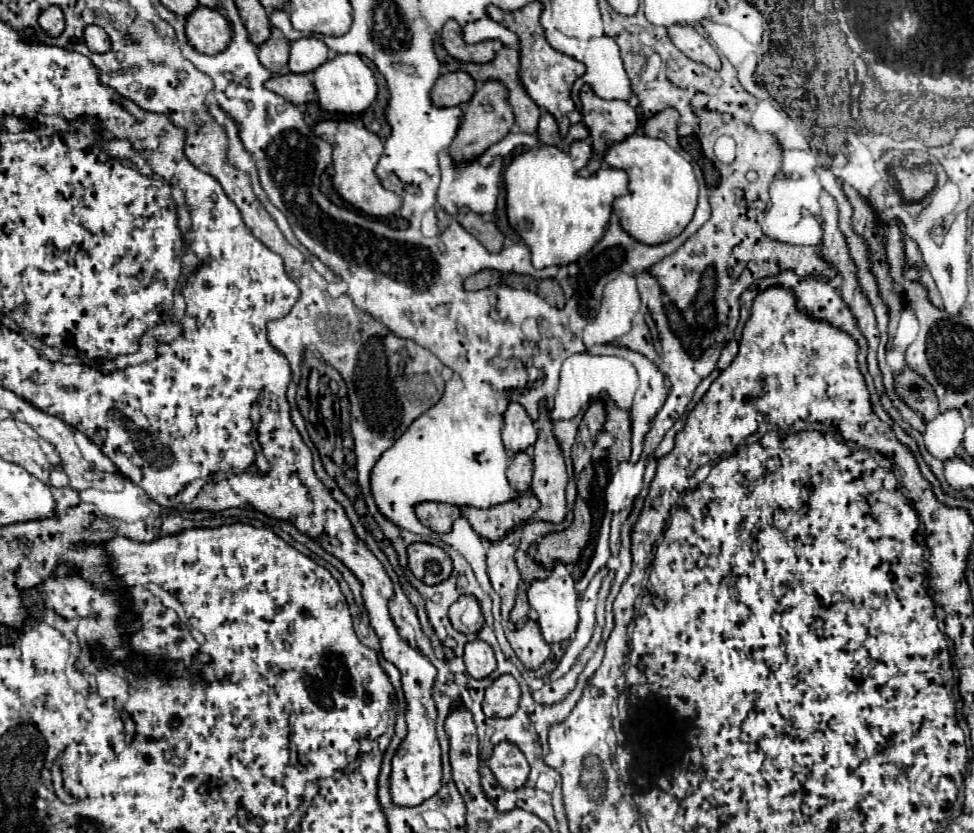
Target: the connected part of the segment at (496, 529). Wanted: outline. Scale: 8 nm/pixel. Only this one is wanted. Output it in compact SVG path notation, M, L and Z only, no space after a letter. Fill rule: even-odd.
M523 494L517 496L515 500L491 506L487 510L469 506L467 520L481 538L497 542L513 528L521 526L523 522L529 522L537 508L539 508L539 500L533 494Z

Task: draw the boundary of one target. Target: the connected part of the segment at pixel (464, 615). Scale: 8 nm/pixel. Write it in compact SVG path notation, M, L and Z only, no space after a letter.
M461 596L455 604L451 604L449 618L451 618L453 628L457 632L467 634L467 636L477 634L485 624L483 614L481 614L481 606L475 600L475 596Z

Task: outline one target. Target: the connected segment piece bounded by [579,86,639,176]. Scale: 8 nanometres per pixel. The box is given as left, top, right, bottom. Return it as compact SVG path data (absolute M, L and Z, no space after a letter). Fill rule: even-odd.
M583 86L581 90L581 112L583 112L583 124L591 130L591 144L593 144L593 156L589 160L589 164L579 172L581 176L593 176L601 164L603 158L607 154L607 150L611 148L611 144L625 140L627 136L635 134L637 126L639 126L639 114L635 110L633 104L629 104L627 100L603 100L599 96L595 96L589 88Z

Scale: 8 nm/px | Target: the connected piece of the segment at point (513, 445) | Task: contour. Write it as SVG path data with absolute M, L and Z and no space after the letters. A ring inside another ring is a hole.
M509 402L503 418L505 418L503 444L511 454L527 450L527 446L535 444L537 430L533 426L531 416L525 412L525 408L521 404Z

